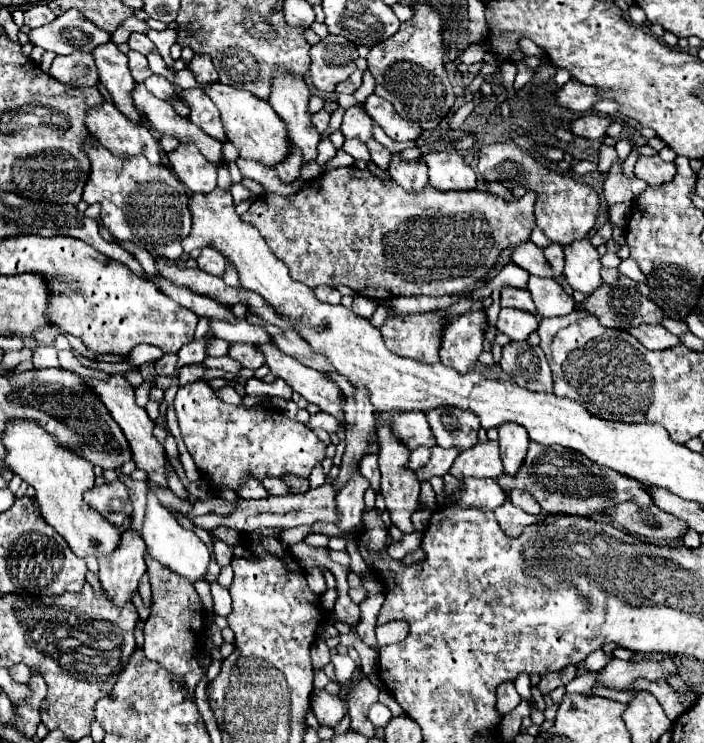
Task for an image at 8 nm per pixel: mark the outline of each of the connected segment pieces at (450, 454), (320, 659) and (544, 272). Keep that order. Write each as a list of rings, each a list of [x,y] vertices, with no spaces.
[[[435,445],[433,449],[431,449],[431,459],[429,459],[429,463],[423,467],[423,469],[419,469],[417,471],[417,477],[419,477],[419,481],[427,481],[429,477],[433,477],[433,475],[443,475],[445,471],[449,471],[451,469],[451,465],[453,465],[453,461],[455,461],[455,457],[459,455],[459,449],[443,449],[443,447],[439,447],[439,445]]]
[[[317,641],[313,647],[311,647],[311,657],[313,657],[313,667],[315,669],[323,669],[327,663],[329,663],[329,647],[323,643],[323,641]]]
[[[531,241],[515,247],[515,251],[511,253],[511,261],[515,265],[523,267],[525,271],[529,271],[531,275],[537,275],[537,277],[553,277],[551,265],[545,259],[543,251],[535,243],[531,243]]]

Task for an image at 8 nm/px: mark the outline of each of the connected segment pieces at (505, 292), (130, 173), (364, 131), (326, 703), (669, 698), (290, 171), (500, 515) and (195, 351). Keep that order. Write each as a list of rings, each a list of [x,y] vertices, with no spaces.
[[[503,287],[501,289],[501,307],[515,307],[515,309],[525,309],[529,313],[537,313],[531,293],[527,289],[511,289]]]
[[[97,139],[91,143],[83,145],[83,149],[87,151],[87,155],[91,159],[91,175],[83,189],[83,201],[87,201],[89,205],[95,201],[101,203],[101,223],[119,241],[133,241],[135,245],[147,249],[149,253],[163,255],[169,259],[181,257],[181,253],[183,253],[181,241],[191,233],[191,215],[187,209],[189,195],[187,195],[185,185],[165,165],[151,165],[145,157],[131,157],[131,159],[123,161],[123,159],[117,159],[115,155],[111,155],[103,145],[99,145]]]
[[[353,105],[345,109],[341,133],[345,139],[359,139],[367,143],[369,139],[373,139],[373,119],[359,105]]]
[[[313,689],[311,709],[313,709],[317,721],[321,725],[327,725],[327,727],[335,727],[343,719],[343,715],[347,711],[343,699],[337,697],[337,695],[327,693],[325,689]]]
[[[637,679],[628,690],[632,689],[653,693],[653,695],[657,697],[657,701],[661,703],[661,707],[665,709],[665,715],[667,715],[671,721],[675,721],[681,713],[685,713],[685,707],[681,705],[677,693],[671,689],[669,683],[659,683],[659,681],[657,681],[657,683],[649,683],[649,681]]]
[[[291,143],[291,157],[287,157],[287,161],[279,161],[279,165],[275,165],[273,169],[279,173],[281,181],[285,183],[291,183],[297,179],[299,175],[299,167],[301,167],[301,153],[299,153],[299,147],[295,147]]]
[[[509,499],[505,501],[505,505],[499,505],[499,509],[495,509],[495,517],[497,517],[501,529],[509,537],[517,537],[517,535],[521,535],[525,525],[531,525],[531,523],[537,523],[537,521],[545,519],[543,513],[541,515],[527,515],[523,509],[515,507]]]
[[[209,331],[207,335],[205,335],[205,339],[201,339],[201,341],[197,341],[197,343],[187,343],[187,345],[183,345],[181,347],[181,351],[179,351],[179,365],[177,367],[183,367],[183,365],[191,365],[191,363],[201,363],[207,355],[205,355],[205,343],[207,343],[207,339],[211,339],[213,337],[213,333]]]

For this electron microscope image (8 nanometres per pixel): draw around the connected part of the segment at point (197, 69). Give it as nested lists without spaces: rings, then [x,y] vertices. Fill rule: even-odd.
[[[195,55],[189,63],[189,69],[195,73],[195,79],[201,85],[217,81],[217,69],[215,69],[211,57],[207,57],[207,55]]]

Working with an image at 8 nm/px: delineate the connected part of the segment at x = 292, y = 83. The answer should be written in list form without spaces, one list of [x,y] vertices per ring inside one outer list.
[[[275,71],[269,103],[279,113],[279,119],[287,125],[287,133],[295,145],[303,151],[303,161],[317,157],[317,143],[321,135],[311,125],[309,113],[309,89],[301,77],[293,77],[283,71]]]

